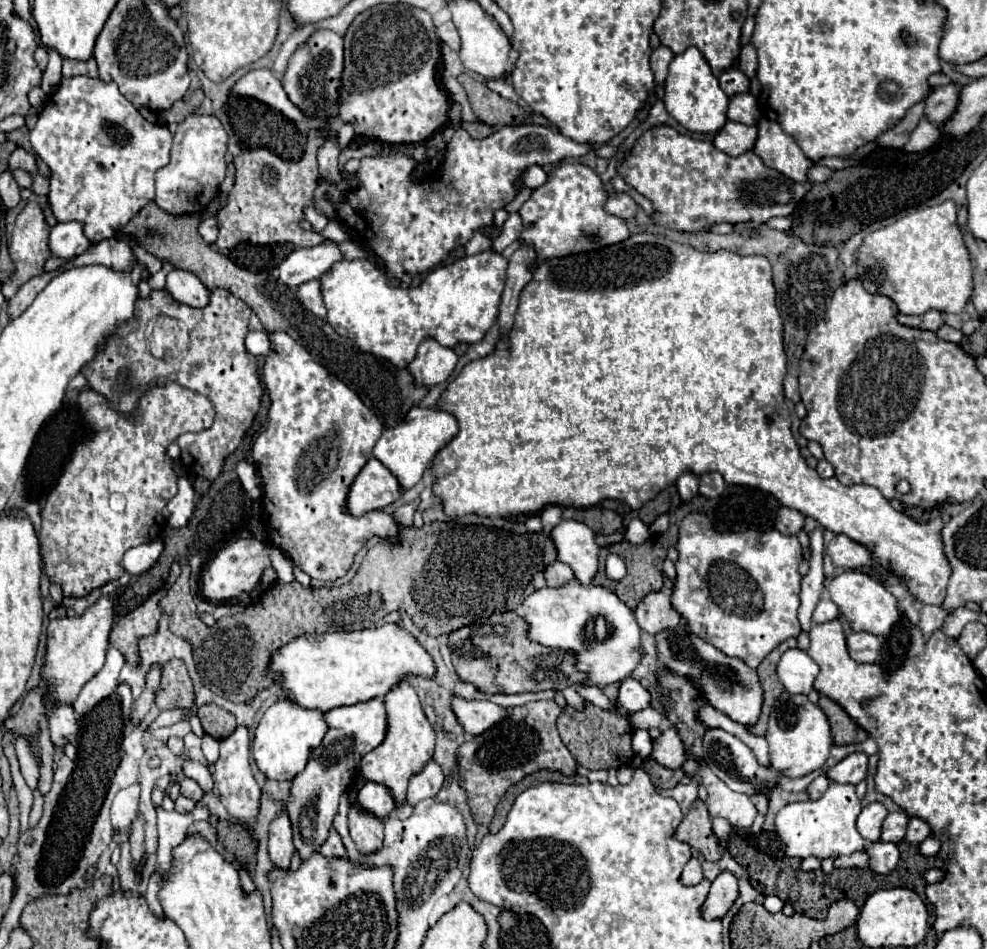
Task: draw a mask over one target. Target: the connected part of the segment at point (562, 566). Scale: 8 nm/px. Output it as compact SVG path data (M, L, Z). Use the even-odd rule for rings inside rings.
M554 561L554 563L550 563L546 567L544 577L546 577L546 585L548 587L560 587L562 583L566 583L566 579L572 579L574 573L572 573L572 569L566 563Z

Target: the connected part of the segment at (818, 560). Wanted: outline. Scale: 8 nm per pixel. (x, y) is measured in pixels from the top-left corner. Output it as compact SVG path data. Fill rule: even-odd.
M822 527L814 529L810 533L810 547L812 547L812 559L810 559L810 571L802 577L802 591L800 591L800 609L798 619L802 623L802 629L810 629L810 617L816 609L816 603L822 597L824 591L824 571L822 571L822 555L824 555L824 543L822 543Z

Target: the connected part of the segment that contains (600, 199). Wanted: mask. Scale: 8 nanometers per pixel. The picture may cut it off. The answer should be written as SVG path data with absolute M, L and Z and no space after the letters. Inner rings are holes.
M560 165L548 173L548 181L538 187L532 197L522 205L520 215L524 221L522 241L534 245L538 259L536 265L558 255L594 251L598 247L620 243L630 237L626 223L604 211L608 193L594 169L586 165Z

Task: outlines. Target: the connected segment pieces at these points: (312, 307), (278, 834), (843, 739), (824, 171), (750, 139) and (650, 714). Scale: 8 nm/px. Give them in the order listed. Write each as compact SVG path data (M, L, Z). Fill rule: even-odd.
M318 279L308 281L308 283L302 283L302 285L296 289L296 297L298 297L298 301L300 301L308 311L312 311L316 317L326 319L326 307L324 307L324 301L322 301L320 281L318 281Z
M284 811L278 813L278 817L274 817L270 823L268 851L270 851L270 859L276 867L290 867L294 845L292 845L290 819Z
M820 697L818 707L824 711L824 715L830 721L832 727L832 739L836 745L848 745L848 743L862 743L868 739L868 733L858 727L842 707L838 707L828 697Z
M816 165L816 167L810 169L810 179L808 179L808 183L822 183L822 181L826 181L830 175L832 175L832 169L828 169L828 167L824 167L824 165Z
M726 121L724 127L714 135L714 145L732 157L738 157L754 147L756 137L758 137L756 127L742 125L736 121Z
M648 707L648 709L642 709L634 715L630 715L630 721L634 723L636 729L652 729L652 727L664 727L664 713L654 709L654 707Z

